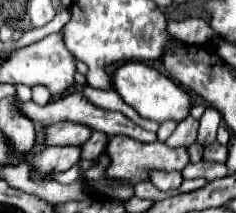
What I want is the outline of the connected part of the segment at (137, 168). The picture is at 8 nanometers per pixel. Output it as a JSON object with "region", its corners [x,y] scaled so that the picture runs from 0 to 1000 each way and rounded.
{"region":[[[470,638],[470,667],[453,676],[453,732],[462,732],[462,779],[445,798],[453,836],[496,836],[521,854],[547,854],[555,873],[572,873],[581,854],[631,845],[640,808],[682,798],[775,798],[801,770],[801,723],[784,695],[716,695],[691,667],[648,667],[648,676],[614,676],[614,667],[572,667],[547,638]]]}

